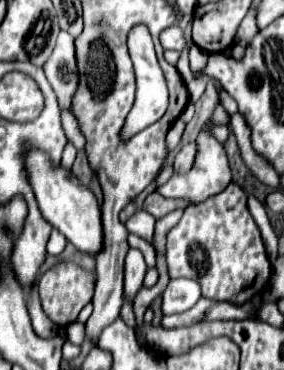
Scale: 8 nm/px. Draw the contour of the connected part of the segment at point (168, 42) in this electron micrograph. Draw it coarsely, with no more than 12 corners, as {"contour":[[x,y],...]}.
{"contour":[[180,26],[160,34],[165,50],[182,51],[185,38]]}

